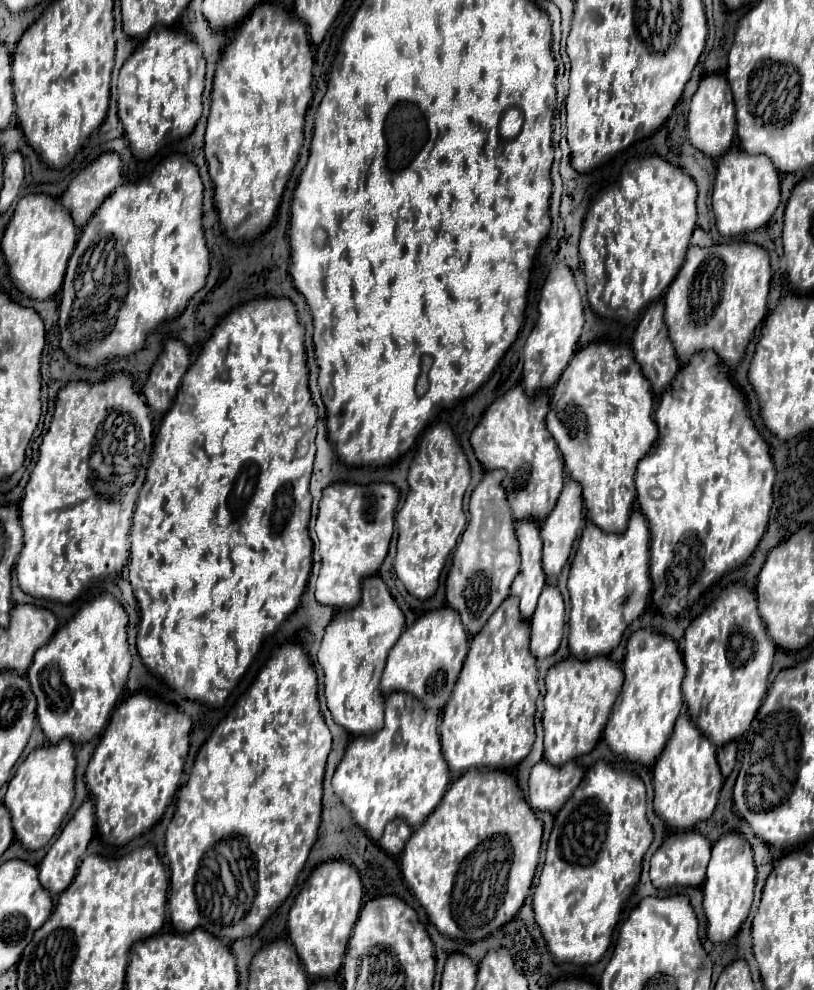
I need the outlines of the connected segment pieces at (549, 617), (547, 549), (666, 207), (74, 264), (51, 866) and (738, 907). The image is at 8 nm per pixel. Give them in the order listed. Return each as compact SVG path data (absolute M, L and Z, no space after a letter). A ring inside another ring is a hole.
M546 584L534 616L530 618L532 628L532 652L536 658L546 658L556 652L564 632L564 600L554 584Z
M568 480L558 496L558 502L554 506L554 510L542 520L540 524L540 538L544 542L544 552L542 552L542 564L544 564L544 572L546 576L556 576L562 572L568 556L570 556L570 550L572 550L572 544L574 540L578 538L580 534L580 528L582 528L582 522L584 522L584 500L582 500L582 488L576 480Z
M652 152L632 158L620 172L618 180L604 188L592 202L580 236L580 260L586 272L588 302L600 316L616 316L624 322L638 316L650 300L660 298L678 268L682 266L684 254L690 246L692 230L696 228L696 182L684 168L670 164L666 158Z
M176 154L160 162L152 176L122 184L88 220L58 294L60 348L72 362L94 368L108 358L142 350L146 334L160 322L178 316L192 296L204 288L210 272L210 252L202 230L202 198L204 186L198 168L184 154Z
M86 798L82 802L82 806L74 812L74 816L68 820L68 824L64 826L64 830L60 832L60 836L56 838L56 842L50 846L48 854L44 856L44 860L40 862L40 884L50 890L52 894L60 894L68 888L68 884L72 882L76 868L82 860L82 854L86 852L92 836L94 836L94 802L90 798Z
M738 832L724 834L712 846L708 876L702 886L704 914L708 918L708 936L712 942L726 942L740 930L752 906L754 884L756 884L756 866L754 866L754 852L750 842Z

